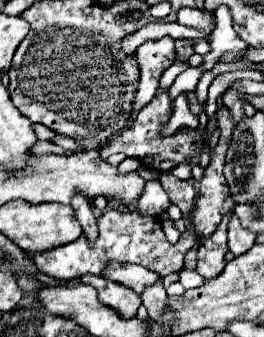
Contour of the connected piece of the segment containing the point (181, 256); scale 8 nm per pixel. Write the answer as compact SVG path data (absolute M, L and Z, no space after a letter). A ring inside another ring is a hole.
M109 209L99 217L97 225L99 225L99 237L93 243L85 235L81 235L73 243L61 245L53 251L33 255L37 269L55 279L75 279L85 273L103 275L109 263L117 261L117 263L137 263L159 273L159 277L165 277L169 273L181 271L187 251L197 245L197 233L193 229L187 229L185 233L181 233L177 243L169 243L163 235L159 219L151 215L141 215L139 209L129 209L129 211Z

